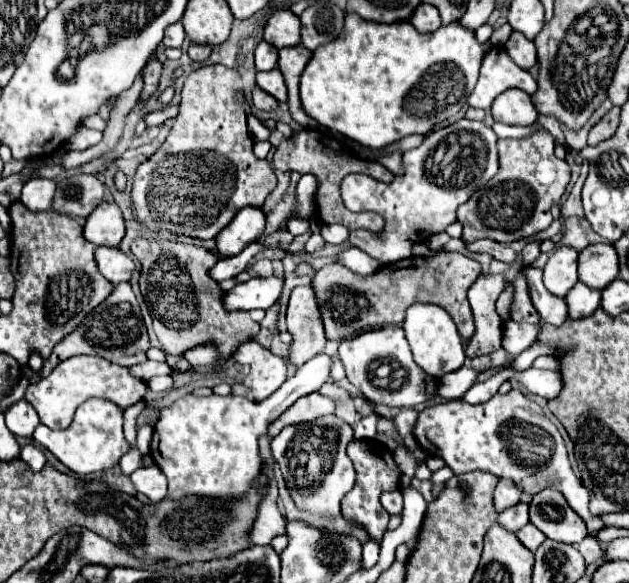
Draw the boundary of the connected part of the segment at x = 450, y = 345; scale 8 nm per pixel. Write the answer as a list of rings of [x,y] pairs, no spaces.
[[[412,304],[406,312],[406,320],[402,324],[404,332],[406,332],[406,340],[410,342],[412,354],[414,354],[414,362],[430,376],[444,376],[448,372],[458,370],[464,364],[464,346],[458,334],[458,328],[452,320],[452,316],[448,316],[448,312],[444,312],[444,308],[436,306],[436,304]]]

